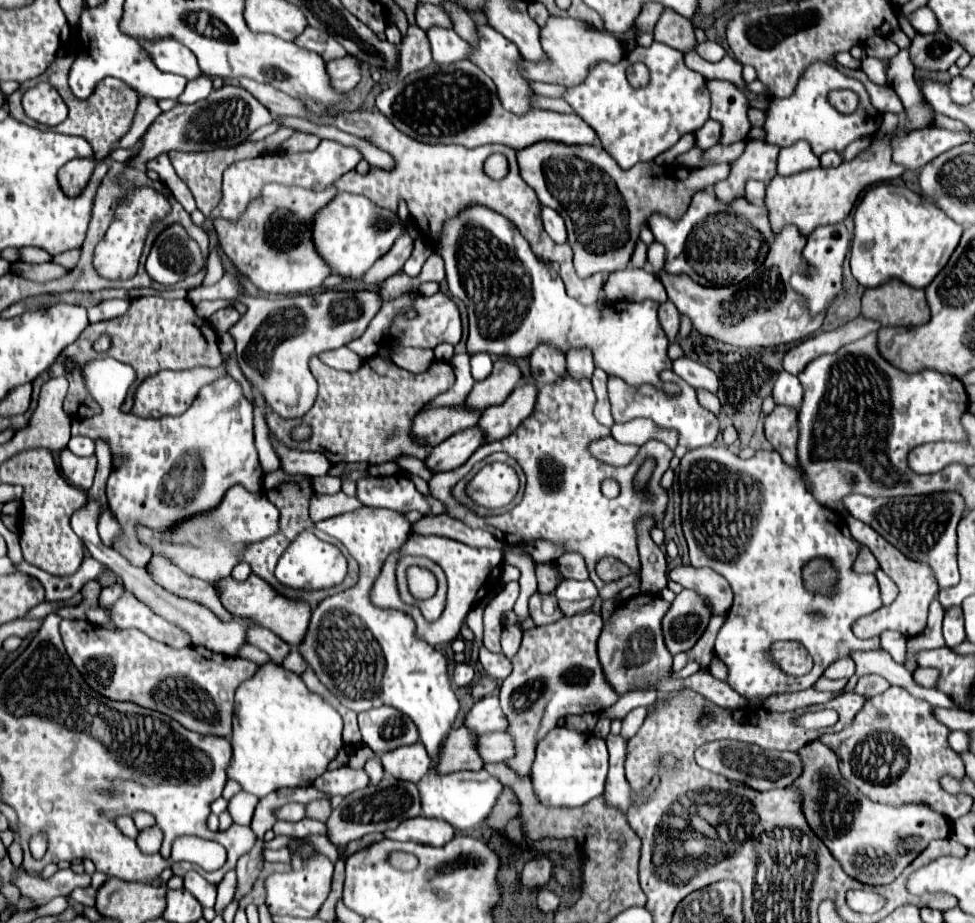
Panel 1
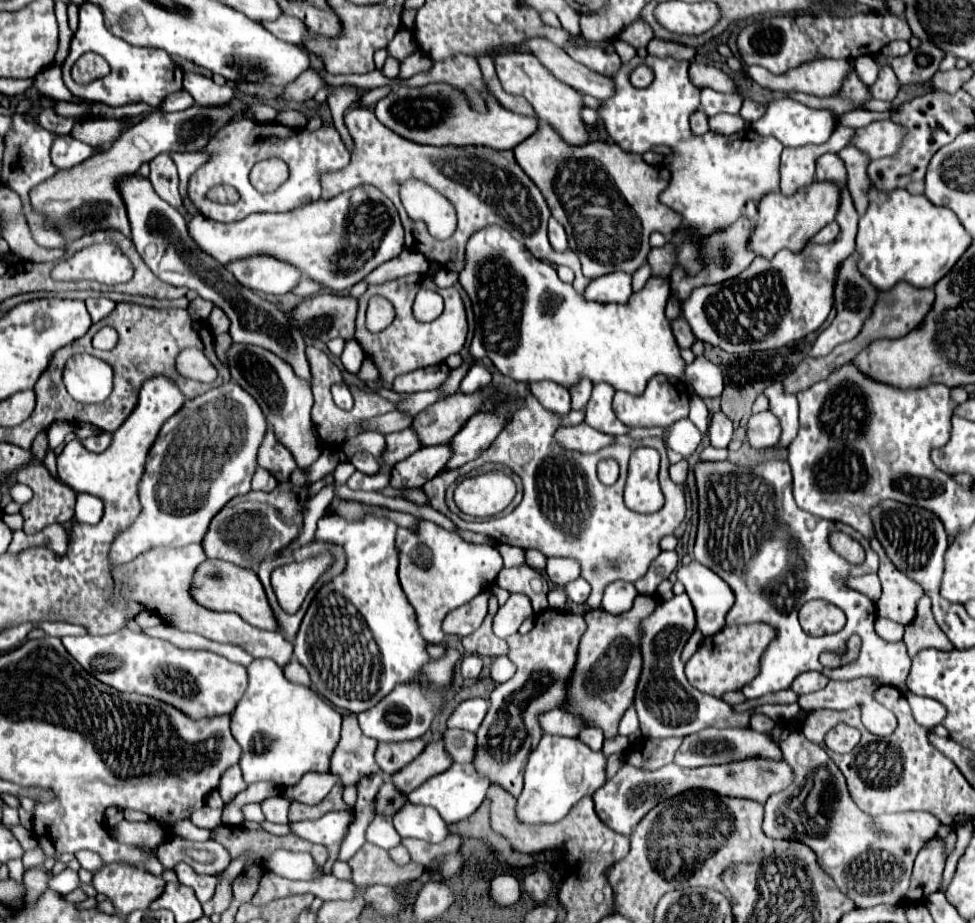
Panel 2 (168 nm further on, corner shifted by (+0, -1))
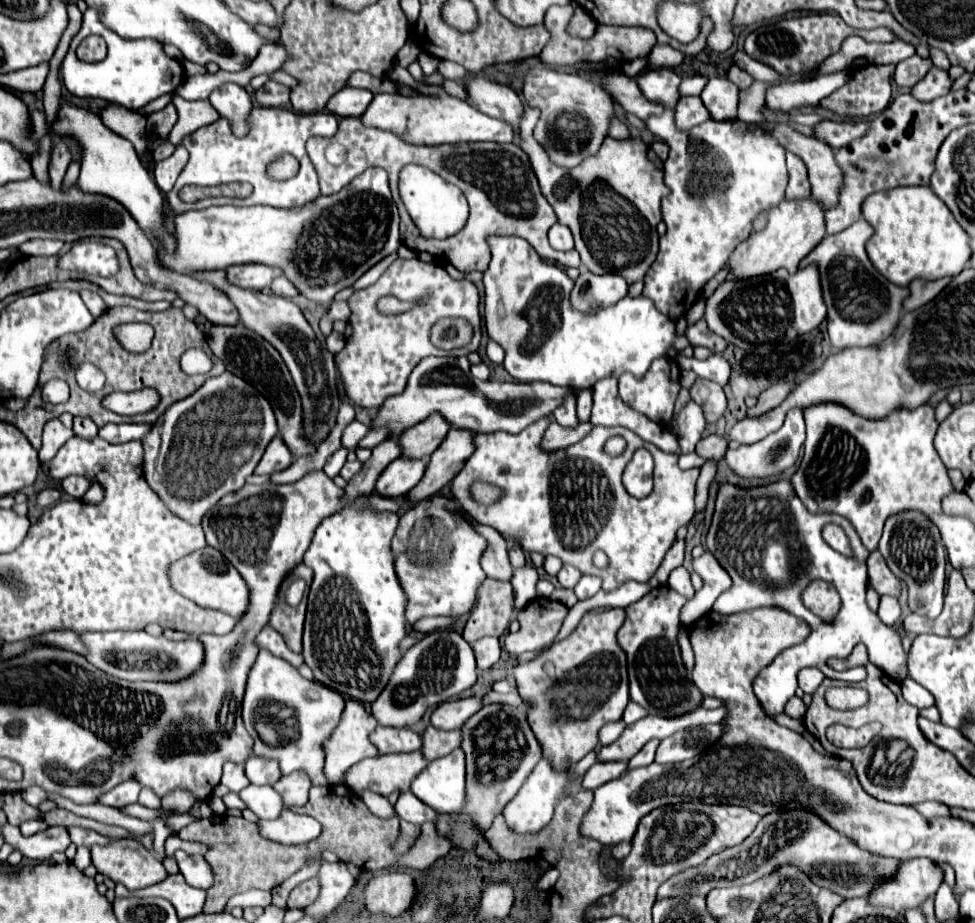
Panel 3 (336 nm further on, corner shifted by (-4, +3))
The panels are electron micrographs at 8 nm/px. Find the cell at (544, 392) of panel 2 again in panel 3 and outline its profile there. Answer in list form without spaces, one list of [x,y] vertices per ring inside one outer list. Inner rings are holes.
[[[571,394],[565,396],[563,406],[553,412],[553,418],[555,418],[555,422],[561,424],[563,428],[573,428],[573,424],[579,424],[577,412],[575,412],[575,398],[573,398]]]

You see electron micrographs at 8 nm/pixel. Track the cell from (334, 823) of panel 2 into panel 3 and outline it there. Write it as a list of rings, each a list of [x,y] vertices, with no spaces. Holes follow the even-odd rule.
[[[285,808],[277,820],[259,820],[257,828],[261,836],[281,844],[305,844],[321,834],[321,824],[315,818],[295,814],[289,808]]]

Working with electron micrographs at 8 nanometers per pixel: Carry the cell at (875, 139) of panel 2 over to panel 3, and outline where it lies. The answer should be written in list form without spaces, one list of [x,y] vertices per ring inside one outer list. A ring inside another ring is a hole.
[[[821,120],[813,126],[813,136],[821,138],[823,142],[827,142],[833,148],[841,148],[847,146],[851,140],[863,136],[867,132],[869,124],[867,122],[859,122],[859,124],[849,124],[849,122],[829,122],[829,120]]]

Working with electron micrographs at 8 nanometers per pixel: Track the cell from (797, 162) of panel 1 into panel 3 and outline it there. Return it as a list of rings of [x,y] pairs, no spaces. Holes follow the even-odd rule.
[[[787,152],[787,168],[789,168],[789,184],[787,184],[787,198],[809,198],[811,196],[811,186],[807,180],[807,168],[805,162],[793,154]]]

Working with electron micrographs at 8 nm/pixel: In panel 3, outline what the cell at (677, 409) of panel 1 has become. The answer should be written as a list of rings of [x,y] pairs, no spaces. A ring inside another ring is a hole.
[[[657,358],[649,372],[637,380],[637,376],[629,376],[629,372],[619,376],[619,396],[637,412],[645,414],[647,418],[659,422],[659,424],[669,424],[673,420],[673,406],[679,394],[679,366],[673,358]]]

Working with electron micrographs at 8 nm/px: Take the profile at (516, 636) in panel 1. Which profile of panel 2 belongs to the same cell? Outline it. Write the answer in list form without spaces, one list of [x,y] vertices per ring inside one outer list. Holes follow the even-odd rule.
[[[511,594],[507,604],[499,608],[493,618],[493,632],[499,638],[507,638],[517,634],[521,622],[533,614],[529,598],[525,594]]]

